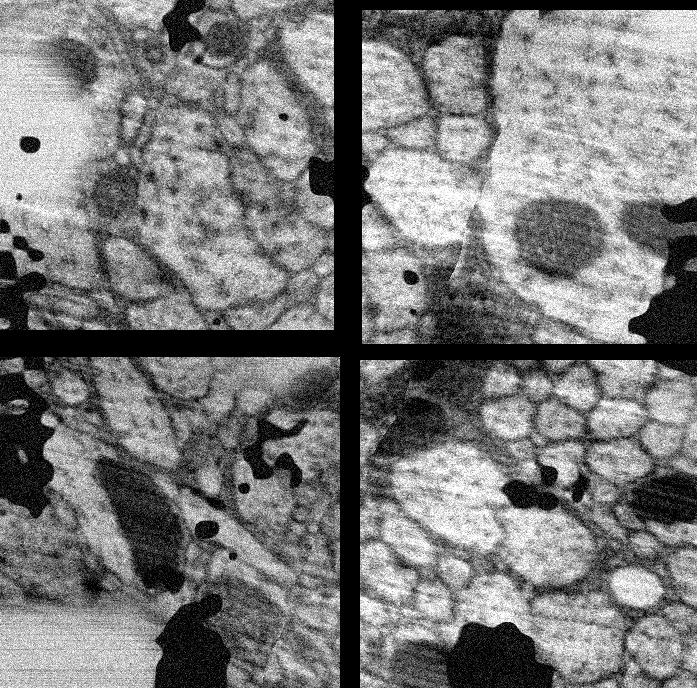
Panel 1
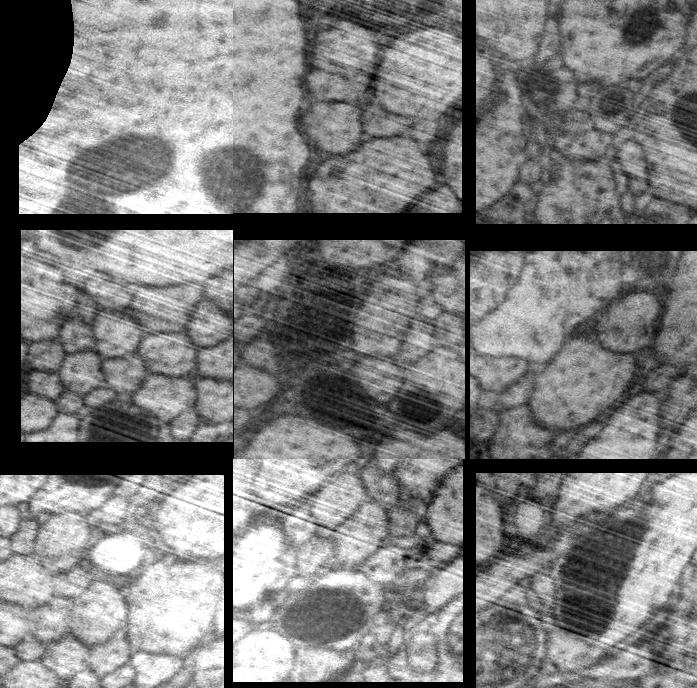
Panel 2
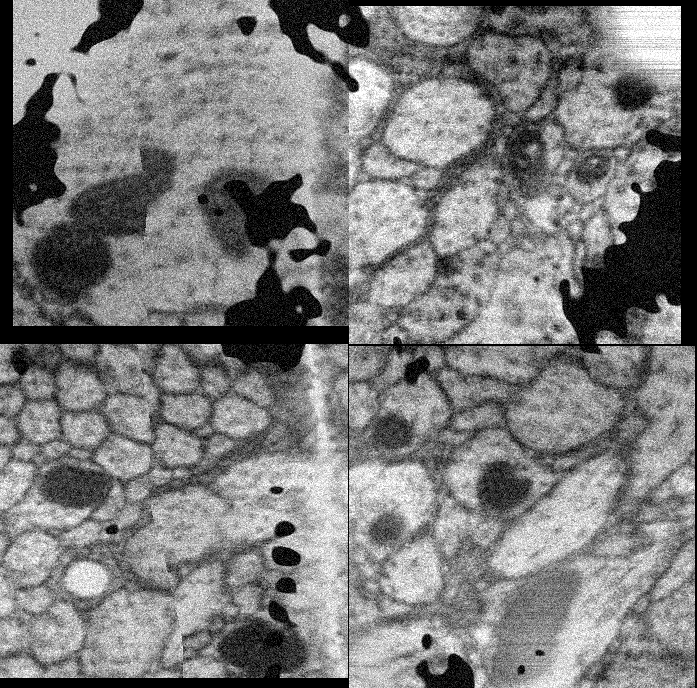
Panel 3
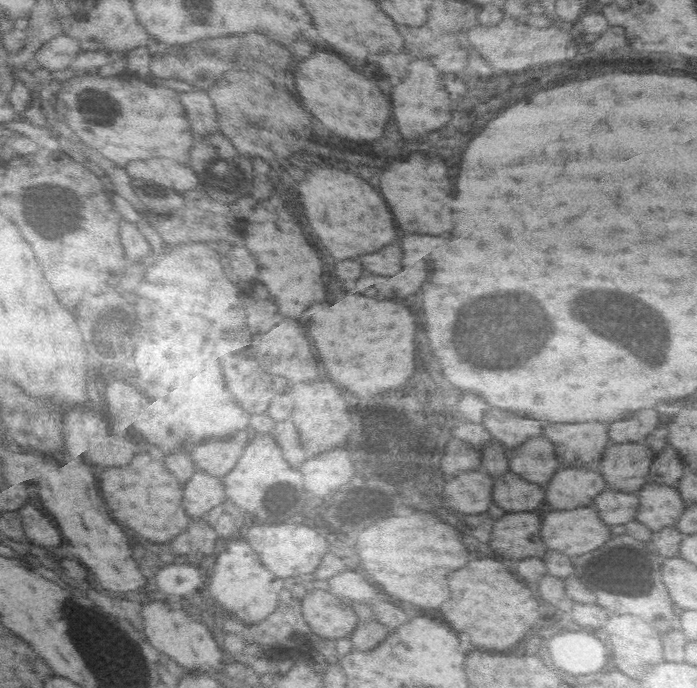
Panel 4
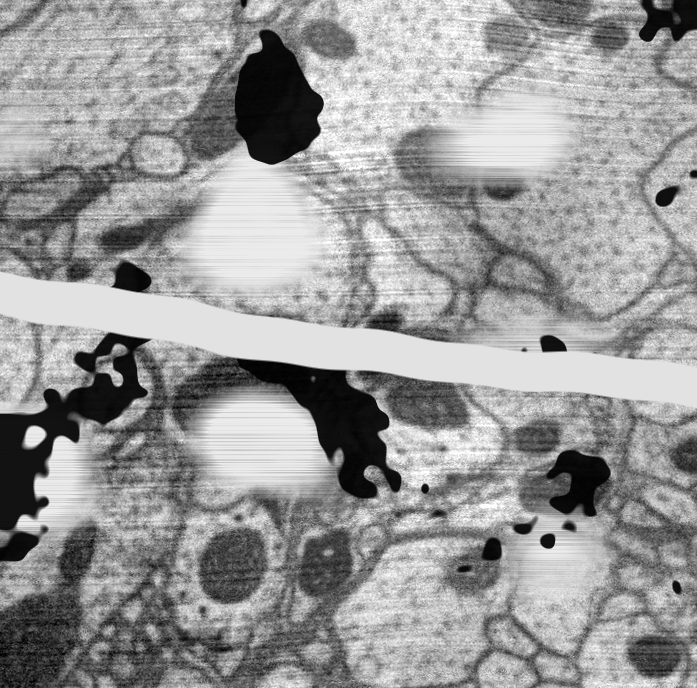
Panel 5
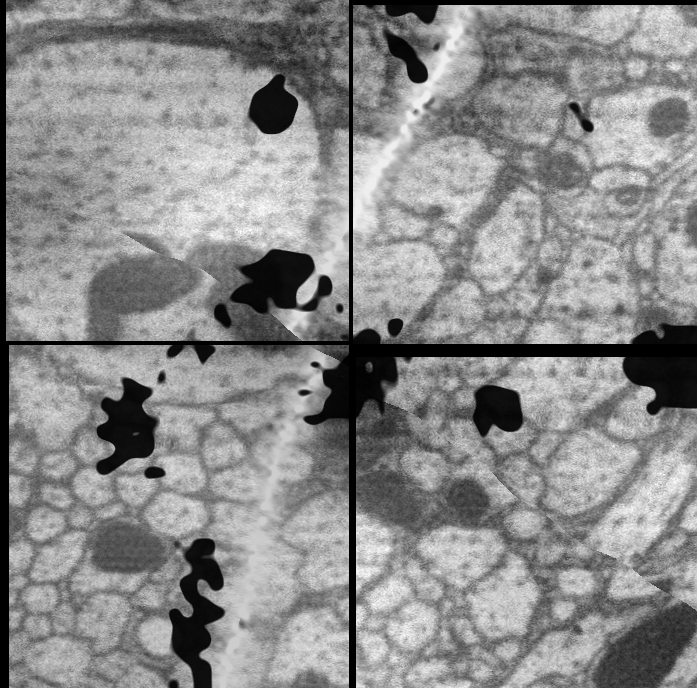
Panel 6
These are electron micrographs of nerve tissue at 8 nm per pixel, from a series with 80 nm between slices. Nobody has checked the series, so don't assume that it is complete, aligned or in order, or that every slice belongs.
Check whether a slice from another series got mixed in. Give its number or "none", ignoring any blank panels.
5

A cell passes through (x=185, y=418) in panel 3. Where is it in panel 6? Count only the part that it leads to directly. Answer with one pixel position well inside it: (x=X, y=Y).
(x=239, y=483)

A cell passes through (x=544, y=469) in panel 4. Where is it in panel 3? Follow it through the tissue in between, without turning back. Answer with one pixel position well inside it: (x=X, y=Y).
(x=175, y=371)

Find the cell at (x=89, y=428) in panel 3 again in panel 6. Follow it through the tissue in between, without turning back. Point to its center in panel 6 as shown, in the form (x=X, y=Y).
(x=135, y=489)

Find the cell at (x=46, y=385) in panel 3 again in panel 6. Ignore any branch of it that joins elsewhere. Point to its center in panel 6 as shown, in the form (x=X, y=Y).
(x=88, y=446)

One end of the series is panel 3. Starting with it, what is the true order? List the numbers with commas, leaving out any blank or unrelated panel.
3, 2, 1, 6, 4

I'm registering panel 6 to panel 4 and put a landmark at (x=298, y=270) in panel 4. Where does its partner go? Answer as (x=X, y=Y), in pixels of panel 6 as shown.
(x=496, y=241)

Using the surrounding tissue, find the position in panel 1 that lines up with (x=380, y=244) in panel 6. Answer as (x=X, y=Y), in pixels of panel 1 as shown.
(x=440, y=155)

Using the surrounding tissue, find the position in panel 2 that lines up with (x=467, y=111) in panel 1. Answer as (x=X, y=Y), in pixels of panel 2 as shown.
(x=324, y=95)

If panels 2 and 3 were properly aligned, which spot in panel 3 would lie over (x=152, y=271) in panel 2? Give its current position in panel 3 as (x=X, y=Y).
(x=129, y=318)

